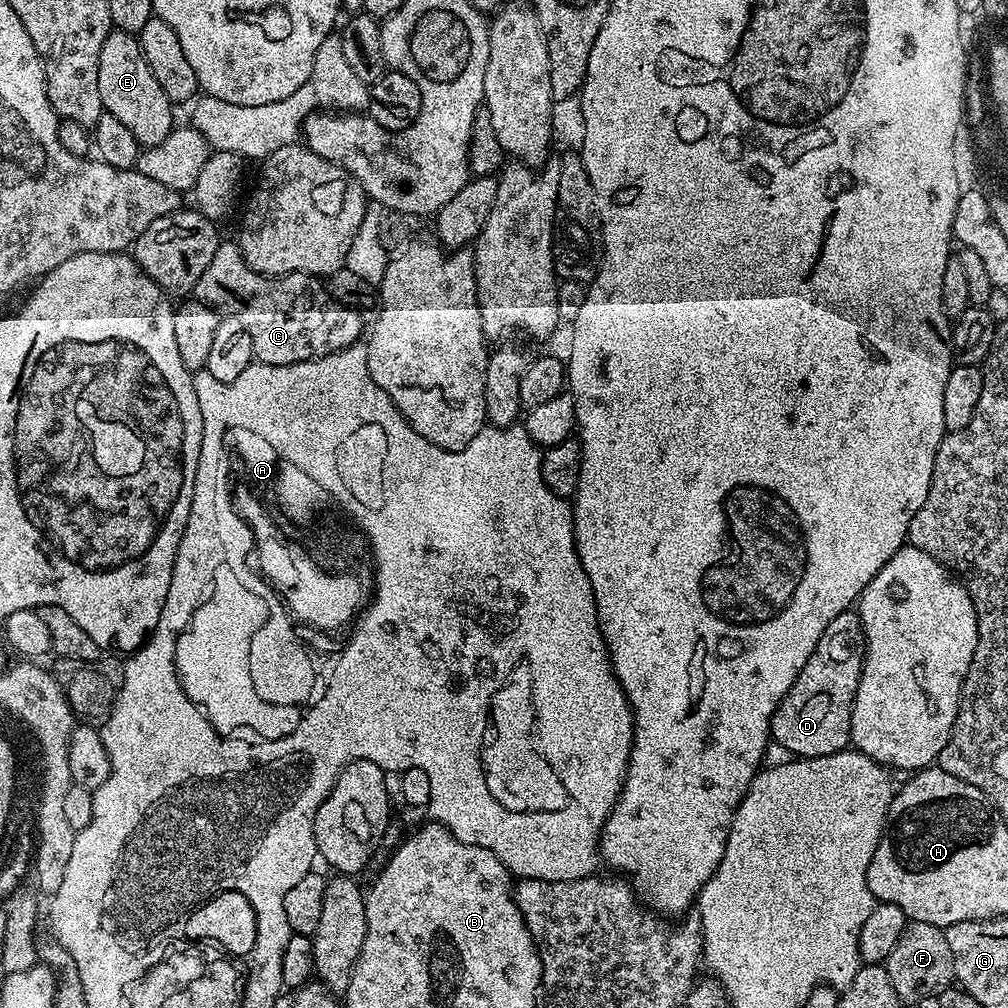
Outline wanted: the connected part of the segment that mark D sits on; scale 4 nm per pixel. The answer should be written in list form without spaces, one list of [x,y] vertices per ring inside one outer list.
[[[852,610],[838,614],[838,618],[822,630],[814,654],[810,654],[806,666],[802,666],[802,674],[798,674],[794,686],[790,686],[776,707],[772,715],[771,739],[786,746],[796,758],[845,751],[852,739],[850,718],[863,665],[864,627],[860,617]]]

